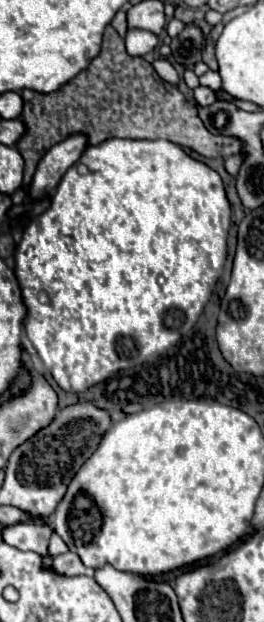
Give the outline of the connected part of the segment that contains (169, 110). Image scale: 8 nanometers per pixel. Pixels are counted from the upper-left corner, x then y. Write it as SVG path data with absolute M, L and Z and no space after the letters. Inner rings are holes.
M112 26L104 32L104 42L100 54L90 62L86 70L66 82L62 88L50 94L36 90L22 90L24 112L22 120L26 124L26 134L16 144L18 152L24 156L24 202L34 202L30 196L30 184L34 170L42 156L66 136L84 132L90 136L90 144L100 144L108 138L146 138L146 140L168 140L182 148L190 148L206 158L228 158L238 154L244 146L242 140L234 136L210 134L198 120L198 114L182 92L164 82L144 58L130 56L124 48L124 40L116 34Z

